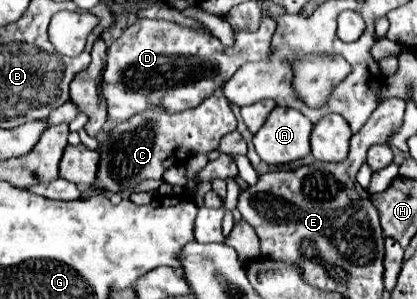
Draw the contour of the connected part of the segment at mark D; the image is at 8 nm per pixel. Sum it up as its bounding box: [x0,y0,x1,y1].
[101,17,275,127]

